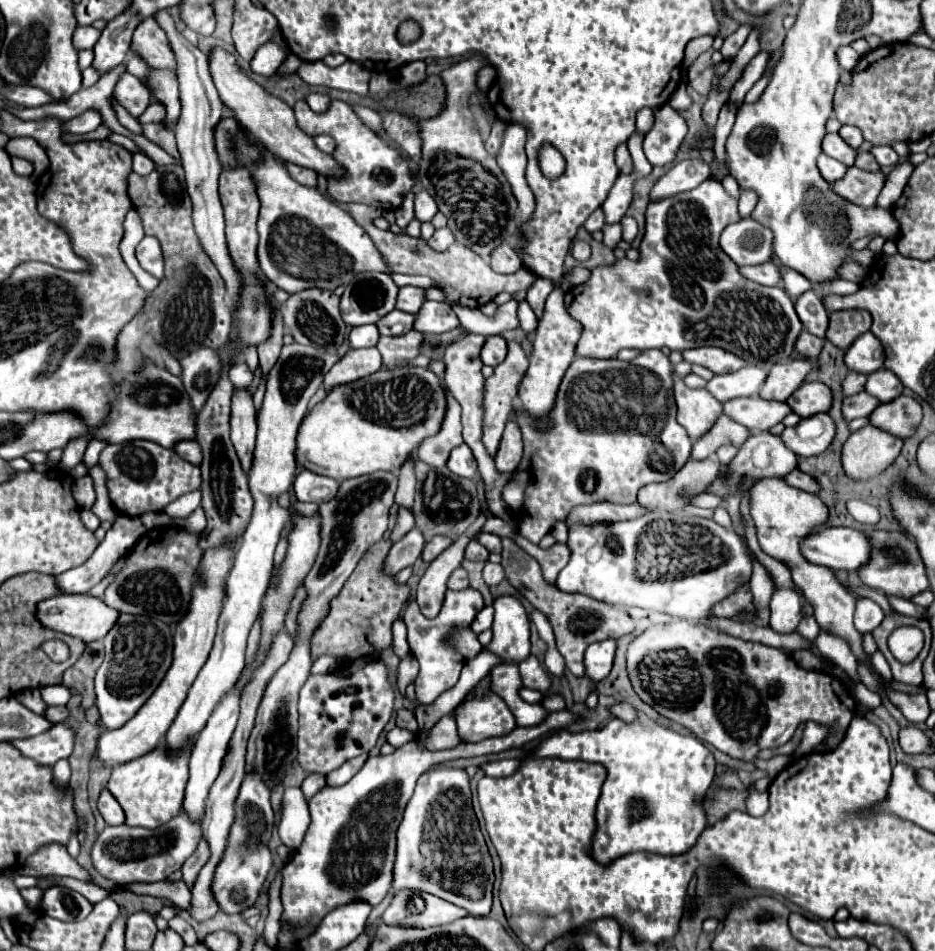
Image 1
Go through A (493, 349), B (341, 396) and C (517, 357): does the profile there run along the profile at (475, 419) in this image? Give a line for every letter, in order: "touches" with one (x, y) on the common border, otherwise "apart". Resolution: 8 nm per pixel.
A: touches (480, 351)
B: touches (444, 384)
C: touches (483, 421)

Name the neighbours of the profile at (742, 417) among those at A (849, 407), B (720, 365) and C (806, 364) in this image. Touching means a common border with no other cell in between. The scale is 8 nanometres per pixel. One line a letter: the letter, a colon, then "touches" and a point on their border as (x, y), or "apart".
A: apart
B: apart
C: touches (772, 399)

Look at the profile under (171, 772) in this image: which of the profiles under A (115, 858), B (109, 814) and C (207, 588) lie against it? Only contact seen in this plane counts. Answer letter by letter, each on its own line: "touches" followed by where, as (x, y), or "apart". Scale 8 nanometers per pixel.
A: touches (153, 828)
B: touches (117, 803)
C: touches (138, 757)

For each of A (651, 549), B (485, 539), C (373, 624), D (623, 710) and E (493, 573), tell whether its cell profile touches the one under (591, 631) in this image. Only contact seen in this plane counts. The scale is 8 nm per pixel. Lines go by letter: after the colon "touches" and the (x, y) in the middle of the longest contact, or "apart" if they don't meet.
A: touches (588, 596)
B: touches (501, 545)
C: apart
D: apart
E: touches (503, 570)

